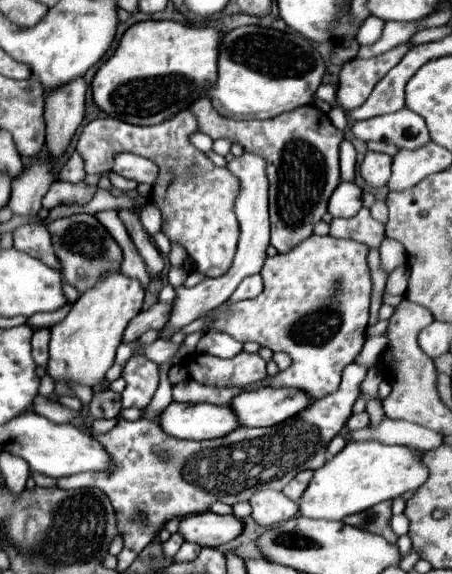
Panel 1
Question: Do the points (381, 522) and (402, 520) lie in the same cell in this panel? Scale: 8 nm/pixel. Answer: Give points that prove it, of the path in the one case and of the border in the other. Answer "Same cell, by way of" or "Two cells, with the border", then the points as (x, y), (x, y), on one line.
Two cells, with the border (394, 515), (391, 520), (391, 526), (393, 532), (395, 532), (395, 534), (397, 534), (397, 536), (400, 537)

